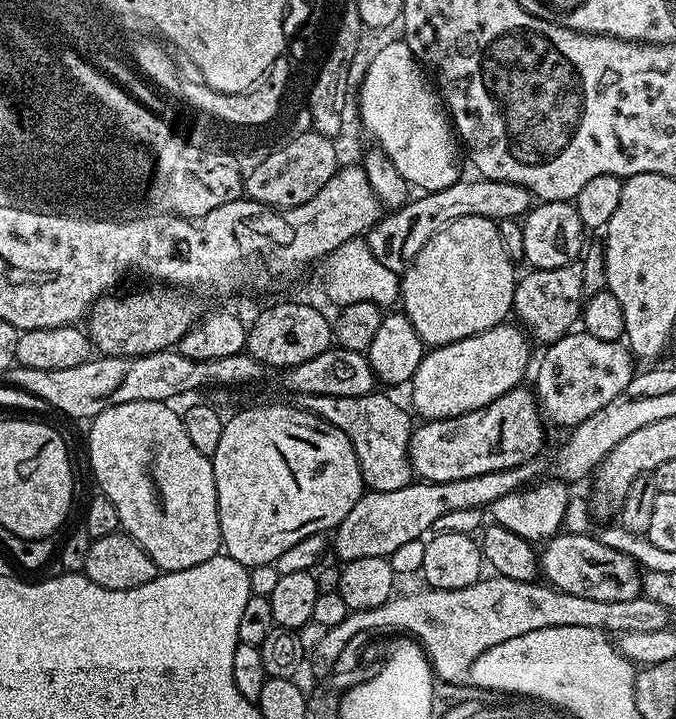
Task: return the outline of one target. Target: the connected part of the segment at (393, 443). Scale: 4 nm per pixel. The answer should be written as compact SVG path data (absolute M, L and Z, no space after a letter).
M377 390L358 398L301 396L298 404L316 416L323 416L326 422L338 426L338 430L348 435L362 478L371 491L400 490L414 480L412 460L408 457L414 420L407 407L399 408L382 392Z

